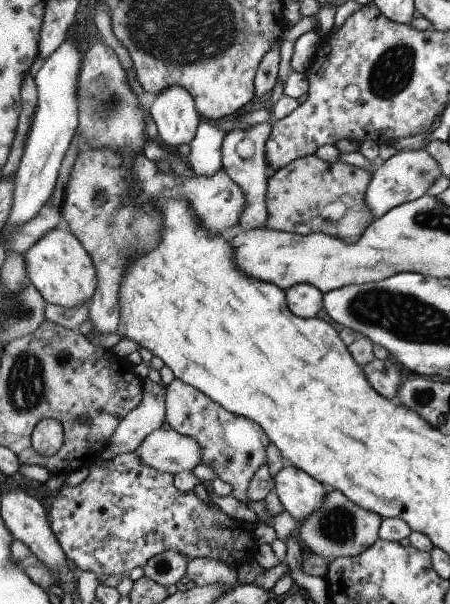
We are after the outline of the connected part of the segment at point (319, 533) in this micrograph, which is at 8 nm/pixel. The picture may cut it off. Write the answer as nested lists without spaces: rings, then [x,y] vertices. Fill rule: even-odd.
[[[329,489],[321,508],[297,522],[296,532],[310,553],[326,559],[354,557],[380,538],[379,529],[382,520],[382,516],[361,508],[339,489]]]

